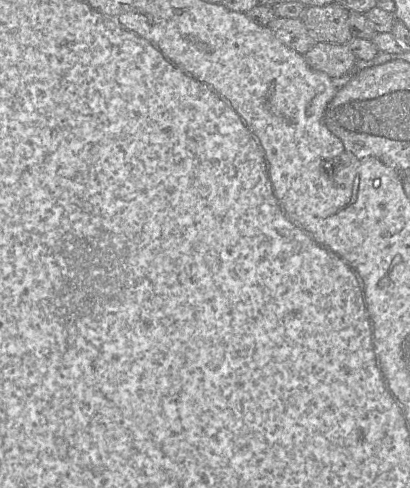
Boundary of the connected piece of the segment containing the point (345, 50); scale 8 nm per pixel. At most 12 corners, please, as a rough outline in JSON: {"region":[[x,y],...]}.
{"region":[[317,42],[303,56],[330,78],[357,61],[347,45]]}

